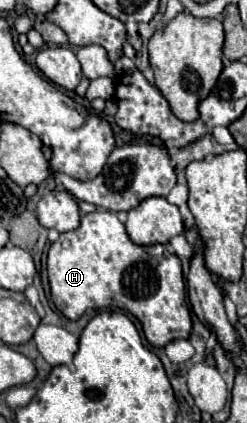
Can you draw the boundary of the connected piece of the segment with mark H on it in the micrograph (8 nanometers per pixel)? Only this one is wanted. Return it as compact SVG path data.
M96 209L84 215L74 231L60 233L60 239L52 243L48 251L48 279L52 303L66 319L76 321L86 309L118 307L130 311L142 323L142 331L152 347L164 347L168 341L188 339L190 335L192 319L186 305L186 289L180 259L168 253L168 249L160 243L146 247L134 245L124 229L124 223L112 211Z

